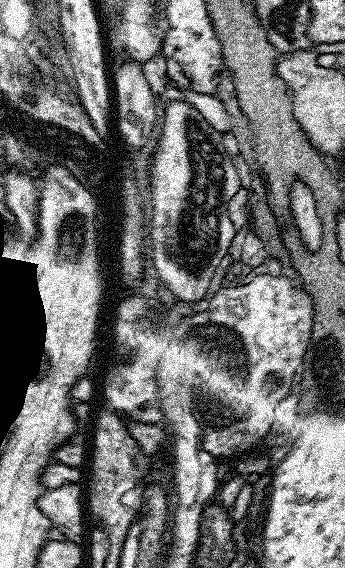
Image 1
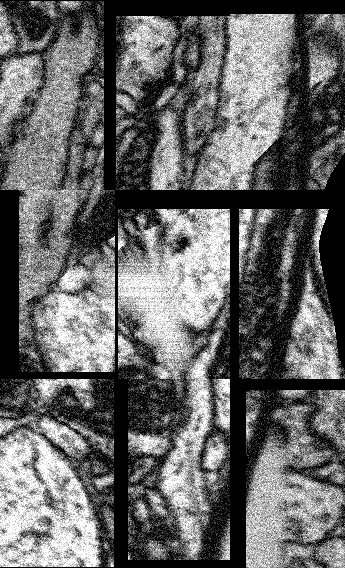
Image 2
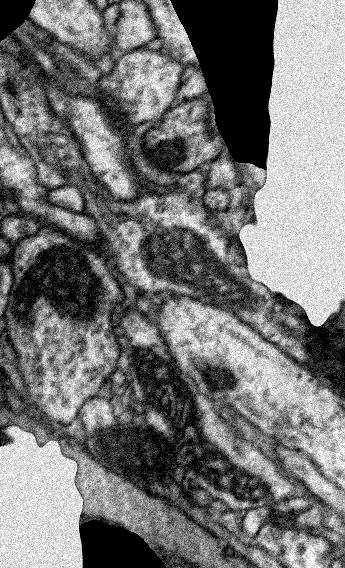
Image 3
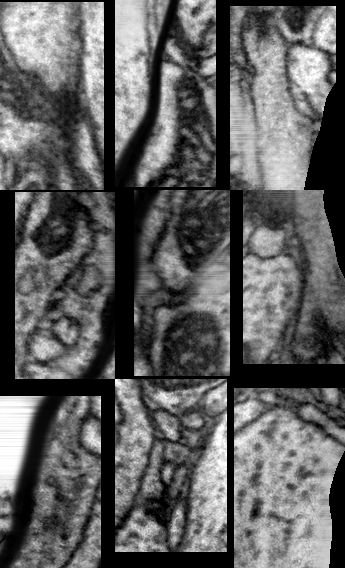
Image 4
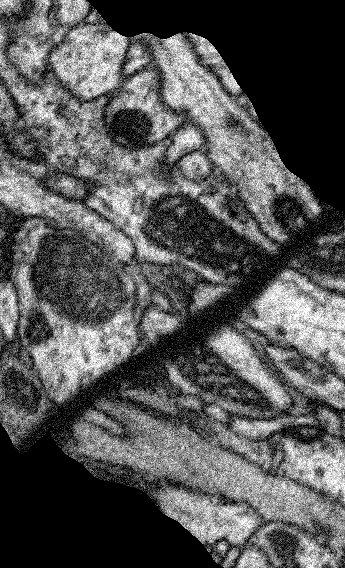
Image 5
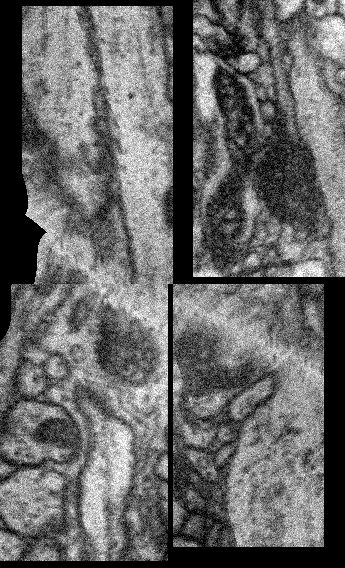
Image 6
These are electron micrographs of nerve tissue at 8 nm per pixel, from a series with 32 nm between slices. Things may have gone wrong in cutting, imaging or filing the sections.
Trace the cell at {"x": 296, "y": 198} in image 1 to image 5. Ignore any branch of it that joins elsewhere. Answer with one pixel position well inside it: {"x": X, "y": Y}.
{"x": 100, "y": 418}

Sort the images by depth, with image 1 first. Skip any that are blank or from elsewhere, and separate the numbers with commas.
1, 5, 2, 4, 3, 6

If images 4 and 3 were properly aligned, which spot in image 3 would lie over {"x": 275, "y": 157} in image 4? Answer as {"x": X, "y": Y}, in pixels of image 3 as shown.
{"x": 150, "y": 509}

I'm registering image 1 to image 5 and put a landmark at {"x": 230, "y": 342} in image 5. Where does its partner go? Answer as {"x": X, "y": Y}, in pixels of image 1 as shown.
{"x": 165, "y": 159}

